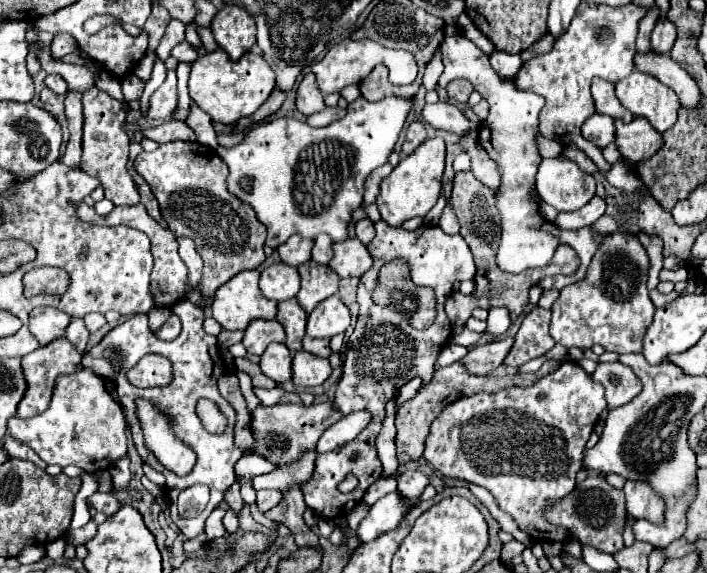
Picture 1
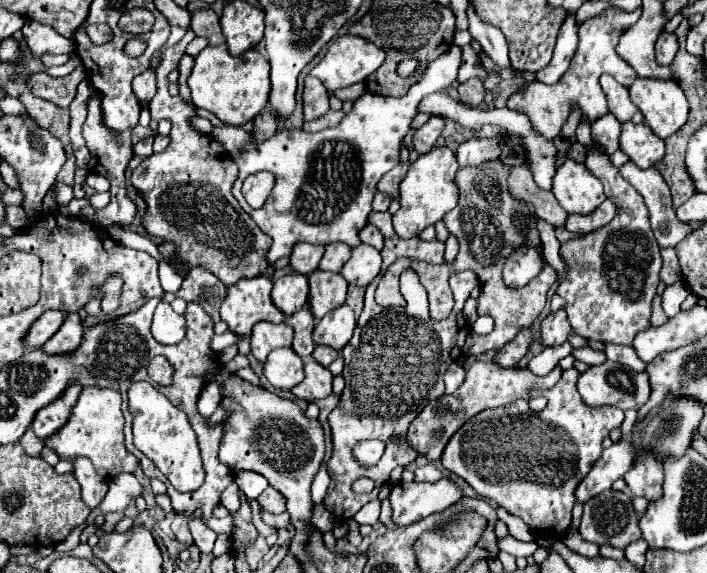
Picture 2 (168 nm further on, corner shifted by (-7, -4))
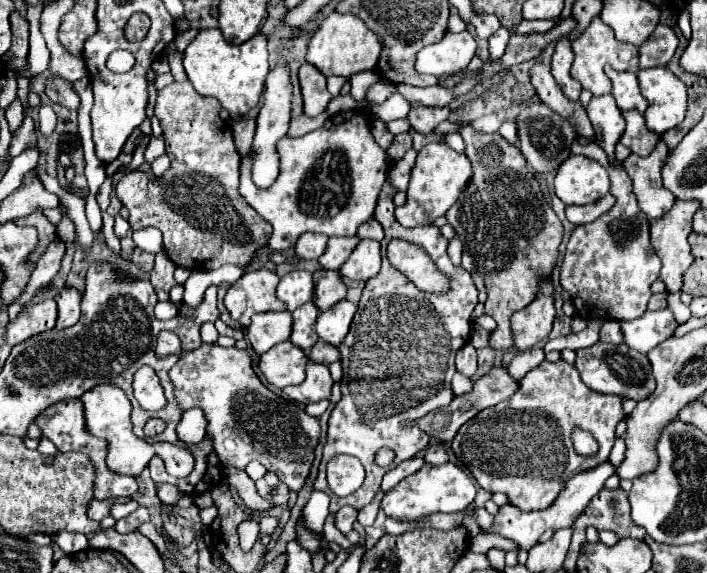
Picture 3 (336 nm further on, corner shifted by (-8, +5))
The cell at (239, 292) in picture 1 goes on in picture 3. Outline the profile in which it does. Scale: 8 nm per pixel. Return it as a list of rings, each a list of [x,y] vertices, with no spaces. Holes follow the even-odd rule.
[[[249,271],[229,287],[225,295],[225,307],[229,309],[231,317],[239,321],[243,327],[249,327],[251,315],[255,313],[285,311],[287,307],[275,295],[277,283],[279,277],[273,271]]]

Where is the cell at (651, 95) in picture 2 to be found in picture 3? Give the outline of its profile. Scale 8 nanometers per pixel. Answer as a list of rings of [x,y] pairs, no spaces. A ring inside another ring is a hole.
[[[667,67],[643,69],[637,73],[643,97],[649,101],[645,123],[657,135],[677,127],[685,119],[687,89]]]

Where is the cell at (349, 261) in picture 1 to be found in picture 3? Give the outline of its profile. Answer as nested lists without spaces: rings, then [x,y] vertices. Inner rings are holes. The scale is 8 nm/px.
[[[371,239],[359,241],[359,245],[353,249],[351,257],[343,263],[339,273],[347,279],[361,279],[369,281],[375,277],[381,269],[381,253],[379,253],[379,243]]]

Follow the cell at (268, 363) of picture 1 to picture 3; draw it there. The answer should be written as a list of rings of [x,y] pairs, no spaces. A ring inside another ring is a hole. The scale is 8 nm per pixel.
[[[283,341],[259,359],[259,369],[271,385],[283,389],[287,385],[303,383],[307,361],[307,355],[299,347],[291,341]]]

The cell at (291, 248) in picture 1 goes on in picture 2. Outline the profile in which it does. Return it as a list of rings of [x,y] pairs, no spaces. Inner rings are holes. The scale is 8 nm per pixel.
[[[296,244],[292,254],[290,254],[290,268],[296,270],[298,274],[308,276],[310,272],[314,272],[318,268],[318,262],[324,254],[324,246],[318,244]]]

